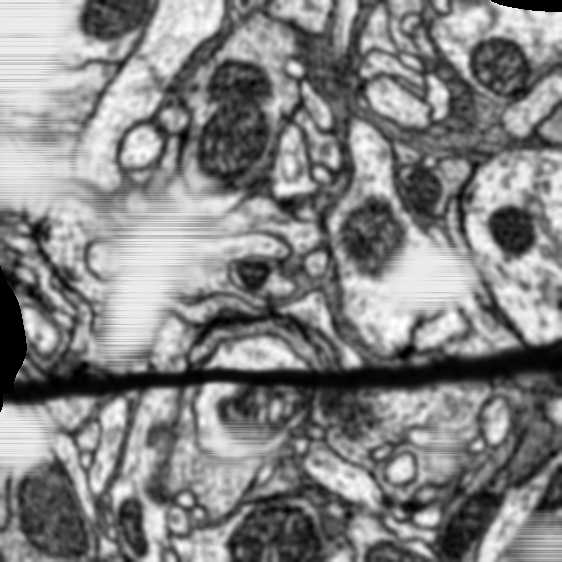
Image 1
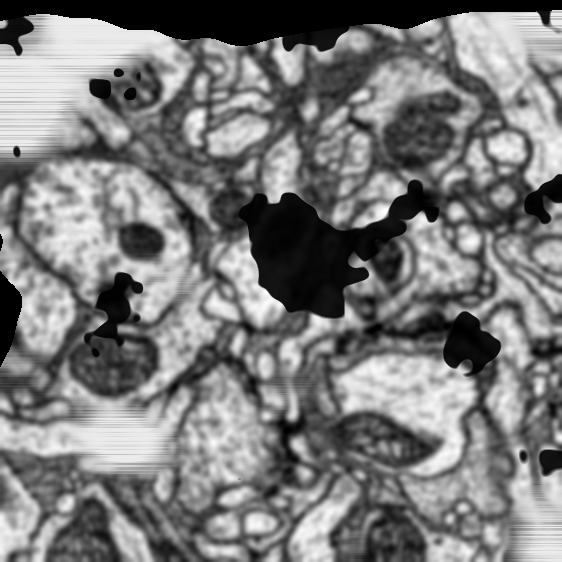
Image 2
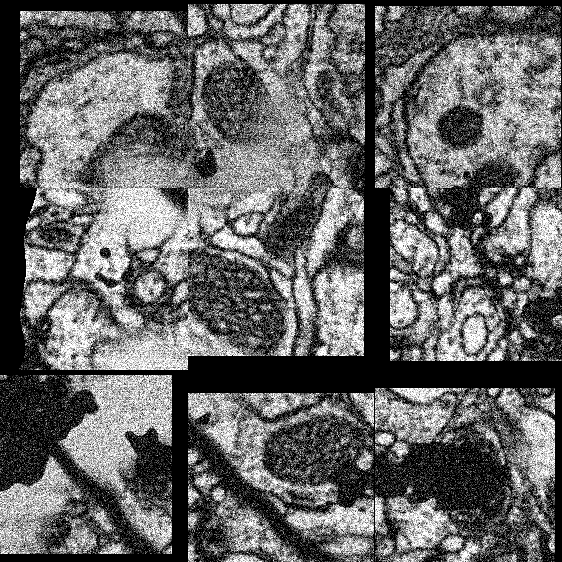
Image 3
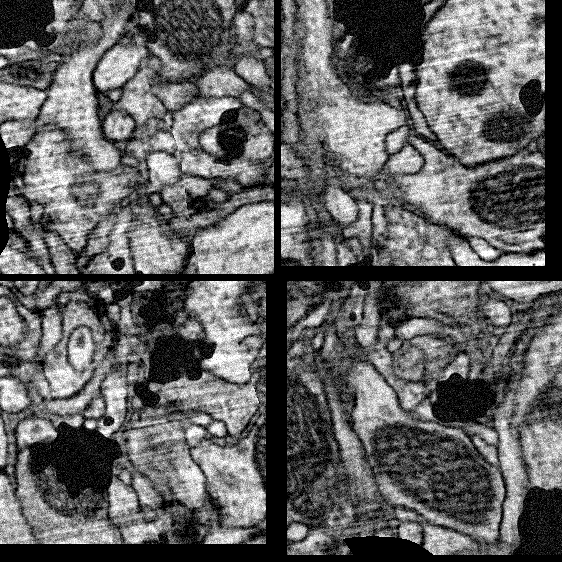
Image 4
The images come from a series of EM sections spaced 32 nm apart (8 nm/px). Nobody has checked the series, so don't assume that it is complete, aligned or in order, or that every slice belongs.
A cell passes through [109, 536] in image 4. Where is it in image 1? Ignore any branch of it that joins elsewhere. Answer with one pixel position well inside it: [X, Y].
[45, 555]

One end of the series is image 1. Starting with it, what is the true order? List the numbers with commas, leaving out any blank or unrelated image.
1, 2, 3, 4

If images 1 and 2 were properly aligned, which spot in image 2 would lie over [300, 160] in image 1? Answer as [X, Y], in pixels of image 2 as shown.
[350, 154]

